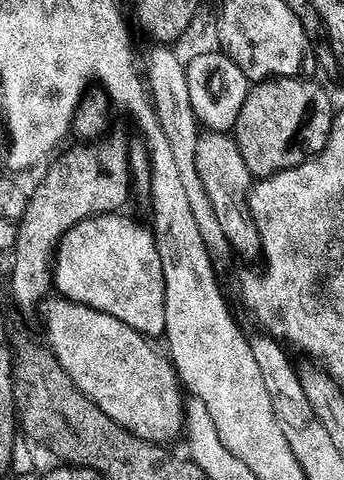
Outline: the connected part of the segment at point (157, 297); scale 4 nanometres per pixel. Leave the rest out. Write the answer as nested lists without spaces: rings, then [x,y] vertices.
[[[97,215],[74,227],[60,241],[54,258],[54,289],[61,298],[89,305],[100,313],[118,318],[132,329],[153,335],[165,328],[164,316],[164,259],[158,237],[125,215]]]

